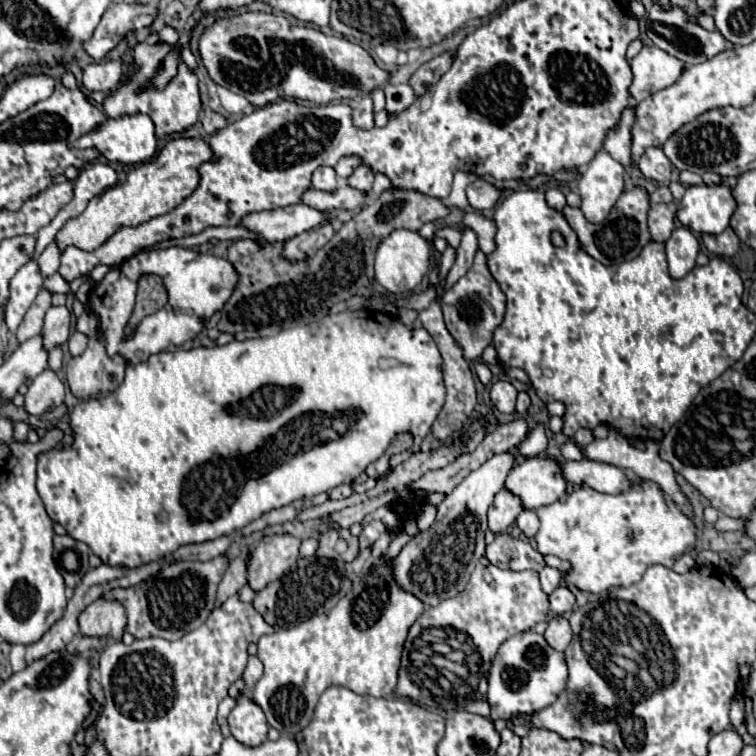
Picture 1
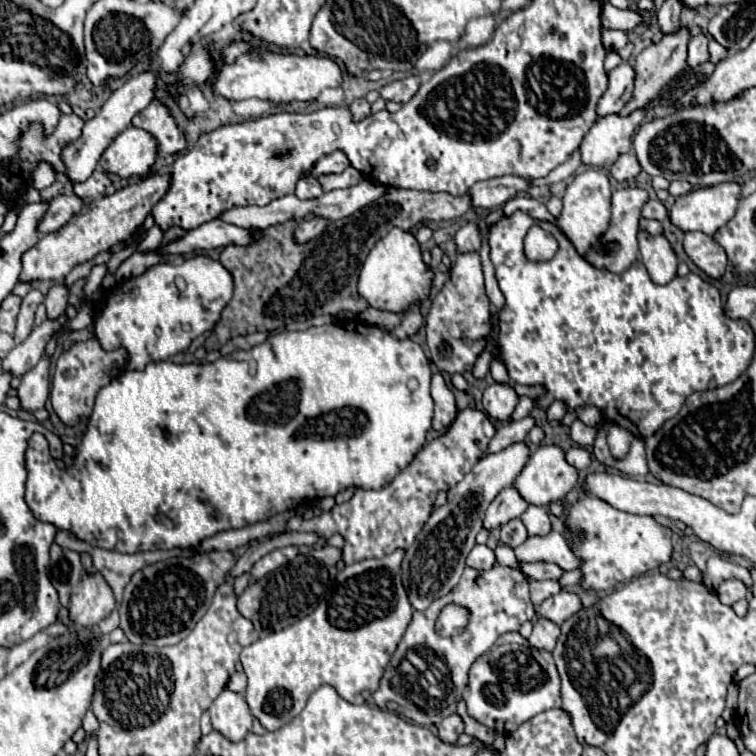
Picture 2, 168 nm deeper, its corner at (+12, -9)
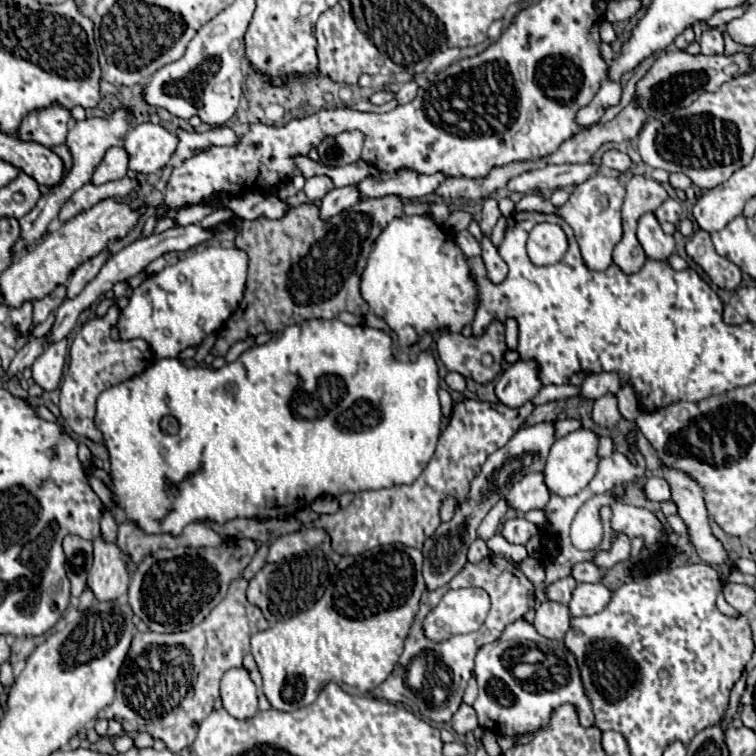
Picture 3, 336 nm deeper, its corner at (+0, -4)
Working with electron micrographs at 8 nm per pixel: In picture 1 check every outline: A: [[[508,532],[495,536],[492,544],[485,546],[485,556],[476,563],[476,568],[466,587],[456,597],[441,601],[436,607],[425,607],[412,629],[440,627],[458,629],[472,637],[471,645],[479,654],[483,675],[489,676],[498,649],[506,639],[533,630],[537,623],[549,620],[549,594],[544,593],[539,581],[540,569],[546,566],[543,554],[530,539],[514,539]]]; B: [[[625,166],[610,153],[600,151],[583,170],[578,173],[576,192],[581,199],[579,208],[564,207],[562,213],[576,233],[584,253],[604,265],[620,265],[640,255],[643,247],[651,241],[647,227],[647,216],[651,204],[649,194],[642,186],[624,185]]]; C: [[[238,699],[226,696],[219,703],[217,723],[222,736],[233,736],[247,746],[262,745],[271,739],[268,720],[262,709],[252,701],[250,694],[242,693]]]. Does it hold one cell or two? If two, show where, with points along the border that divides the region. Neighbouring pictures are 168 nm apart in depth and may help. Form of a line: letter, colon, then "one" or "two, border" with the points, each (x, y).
A: two, border (485, 555), (492, 563), (504, 569), (532, 569), (537, 571)
B: two, border (627, 188), (621, 193), (608, 214), (600, 222), (592, 222), (578, 208)
C: two, border (237, 699), (227, 717), (227, 725), (231, 735)

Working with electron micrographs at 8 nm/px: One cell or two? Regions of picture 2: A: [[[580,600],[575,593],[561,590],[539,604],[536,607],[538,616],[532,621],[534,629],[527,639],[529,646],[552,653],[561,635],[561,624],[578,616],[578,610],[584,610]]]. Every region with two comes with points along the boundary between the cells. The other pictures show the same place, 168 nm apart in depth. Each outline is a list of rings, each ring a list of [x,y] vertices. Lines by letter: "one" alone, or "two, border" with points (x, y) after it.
A: two, border (538, 616), (547, 617), (560, 627)

